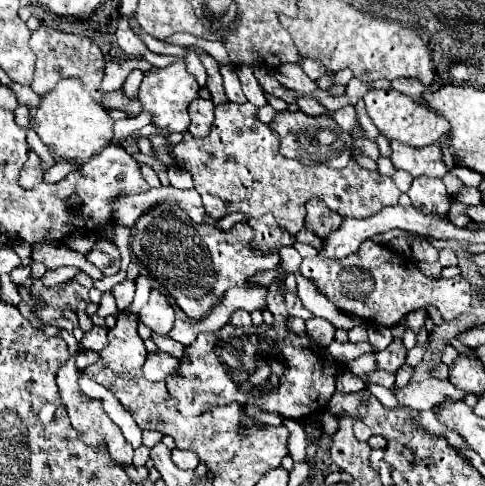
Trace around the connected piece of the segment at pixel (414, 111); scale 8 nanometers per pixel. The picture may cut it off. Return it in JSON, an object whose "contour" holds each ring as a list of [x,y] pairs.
{"contour":[[[369,90],[365,96],[365,108],[371,118],[371,122],[377,126],[379,134],[383,134],[389,140],[401,140],[409,146],[429,146],[439,142],[449,132],[449,122],[435,114],[431,108],[425,108],[423,104],[415,104],[411,98],[399,94],[397,90]]]}

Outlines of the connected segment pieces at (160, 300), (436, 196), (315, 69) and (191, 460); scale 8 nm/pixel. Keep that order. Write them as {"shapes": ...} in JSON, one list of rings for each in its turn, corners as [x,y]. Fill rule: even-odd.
{"shapes":[[[[151,290],[149,302],[141,308],[141,316],[139,320],[149,326],[153,332],[157,334],[167,334],[173,328],[175,322],[175,310],[171,306],[171,302],[167,300],[165,294],[161,294],[159,290]]],[[[419,176],[413,180],[407,196],[419,212],[445,216],[451,206],[451,196],[445,192],[445,184],[439,178]]],[[[303,58],[303,60],[301,60],[301,68],[303,68],[303,72],[305,72],[311,80],[315,80],[315,82],[327,72],[327,68],[325,68],[321,62],[315,62],[315,60],[309,60],[309,58]]],[[[175,448],[171,454],[173,454],[173,464],[181,470],[195,470],[199,464],[199,458],[189,450],[177,450]]]]}

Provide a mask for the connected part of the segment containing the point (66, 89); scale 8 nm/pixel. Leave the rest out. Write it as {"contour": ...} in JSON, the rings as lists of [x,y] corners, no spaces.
{"contour":[[[79,78],[61,80],[51,92],[47,92],[37,108],[31,108],[31,126],[39,138],[49,146],[53,154],[67,162],[85,162],[99,154],[101,148],[113,142],[113,124],[105,108],[101,108],[85,90]]]}

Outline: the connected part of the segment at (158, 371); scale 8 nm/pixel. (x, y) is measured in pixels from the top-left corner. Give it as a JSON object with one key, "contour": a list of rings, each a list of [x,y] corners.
{"contour":[[[149,352],[147,360],[143,364],[143,376],[151,382],[167,380],[177,372],[177,364],[181,364],[175,356],[169,356],[165,352]]]}

